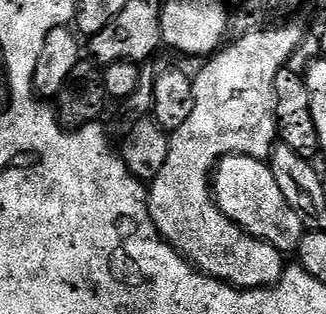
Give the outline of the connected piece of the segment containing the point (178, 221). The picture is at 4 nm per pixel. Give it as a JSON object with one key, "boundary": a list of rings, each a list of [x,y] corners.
{"boundary":[[[299,26],[269,29],[252,29],[243,34],[244,38],[224,45],[214,57],[204,61],[207,63],[193,78],[193,112],[189,120],[170,135],[171,151],[165,168],[151,179],[147,195],[151,219],[163,241],[190,260],[196,270],[240,290],[274,286],[285,269],[284,251],[242,230],[215,205],[213,193],[213,171],[221,159],[240,154],[267,160],[276,145],[279,132],[275,118],[277,72],[290,63],[287,61],[302,44],[303,30]]]}

